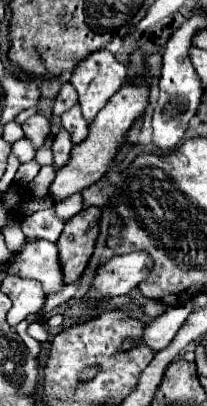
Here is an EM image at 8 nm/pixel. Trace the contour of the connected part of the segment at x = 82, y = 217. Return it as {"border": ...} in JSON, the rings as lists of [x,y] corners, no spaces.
{"border":[[[86,208],[64,224],[64,230],[56,242],[64,284],[74,284],[82,276],[98,236],[98,220],[100,208]]]}

